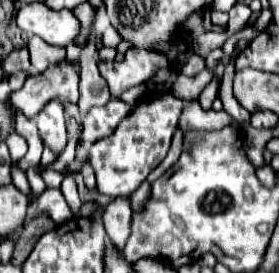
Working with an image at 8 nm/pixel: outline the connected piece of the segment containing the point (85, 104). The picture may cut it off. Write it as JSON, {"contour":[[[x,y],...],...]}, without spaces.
{"contour":[[[93,24],[89,40],[87,40],[85,48],[81,50],[81,70],[79,70],[81,98],[79,98],[79,104],[77,104],[81,116],[85,116],[89,108],[105,106],[113,98],[109,88],[107,88],[107,82],[103,80],[103,76],[99,74],[99,68],[97,68],[97,46],[94,42],[97,36],[98,32],[95,24]]]}

